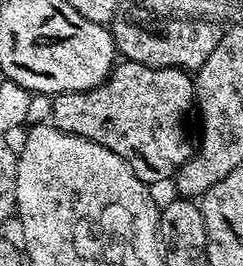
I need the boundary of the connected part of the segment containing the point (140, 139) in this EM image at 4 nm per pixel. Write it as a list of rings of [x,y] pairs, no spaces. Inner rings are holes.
[[[123,60],[95,88],[56,95],[50,123],[71,136],[80,136],[113,150],[144,184],[156,186],[162,180],[170,181],[193,155],[193,144],[187,141],[183,119],[194,104],[195,81],[182,68],[154,68]]]

